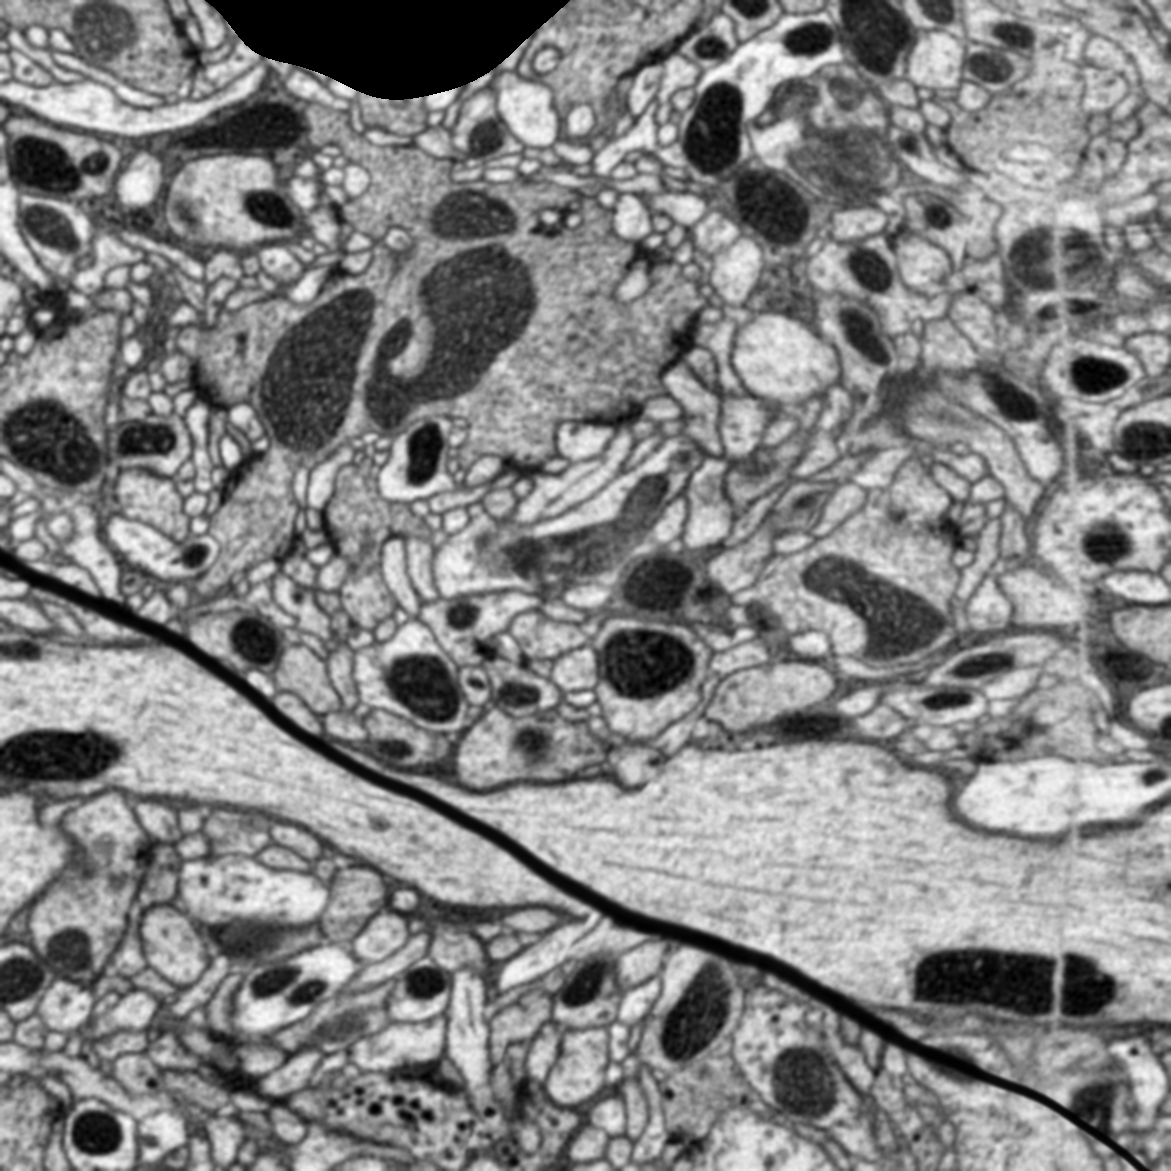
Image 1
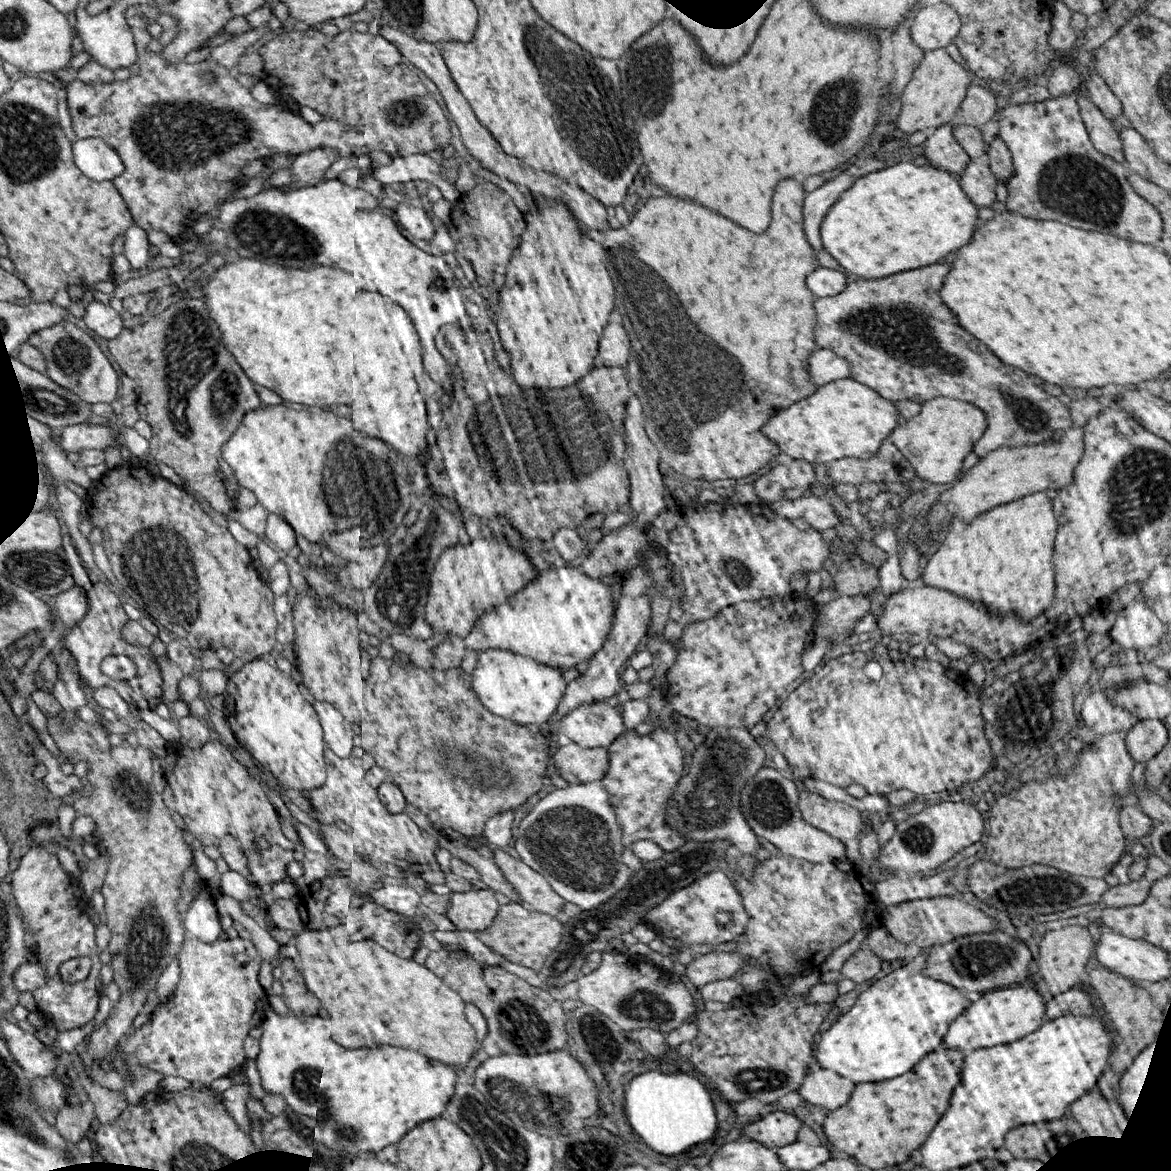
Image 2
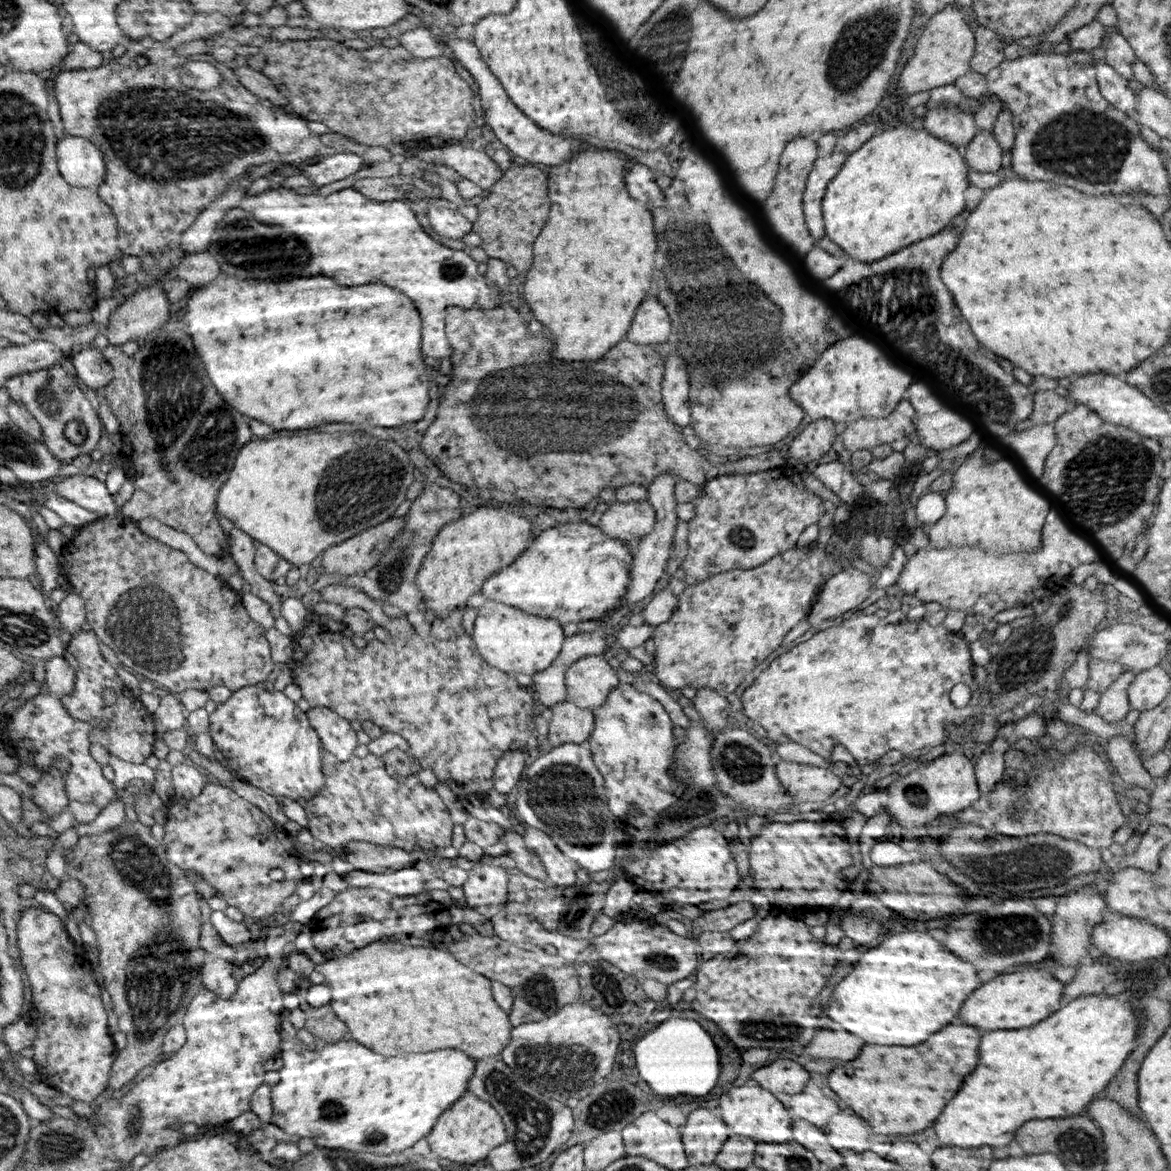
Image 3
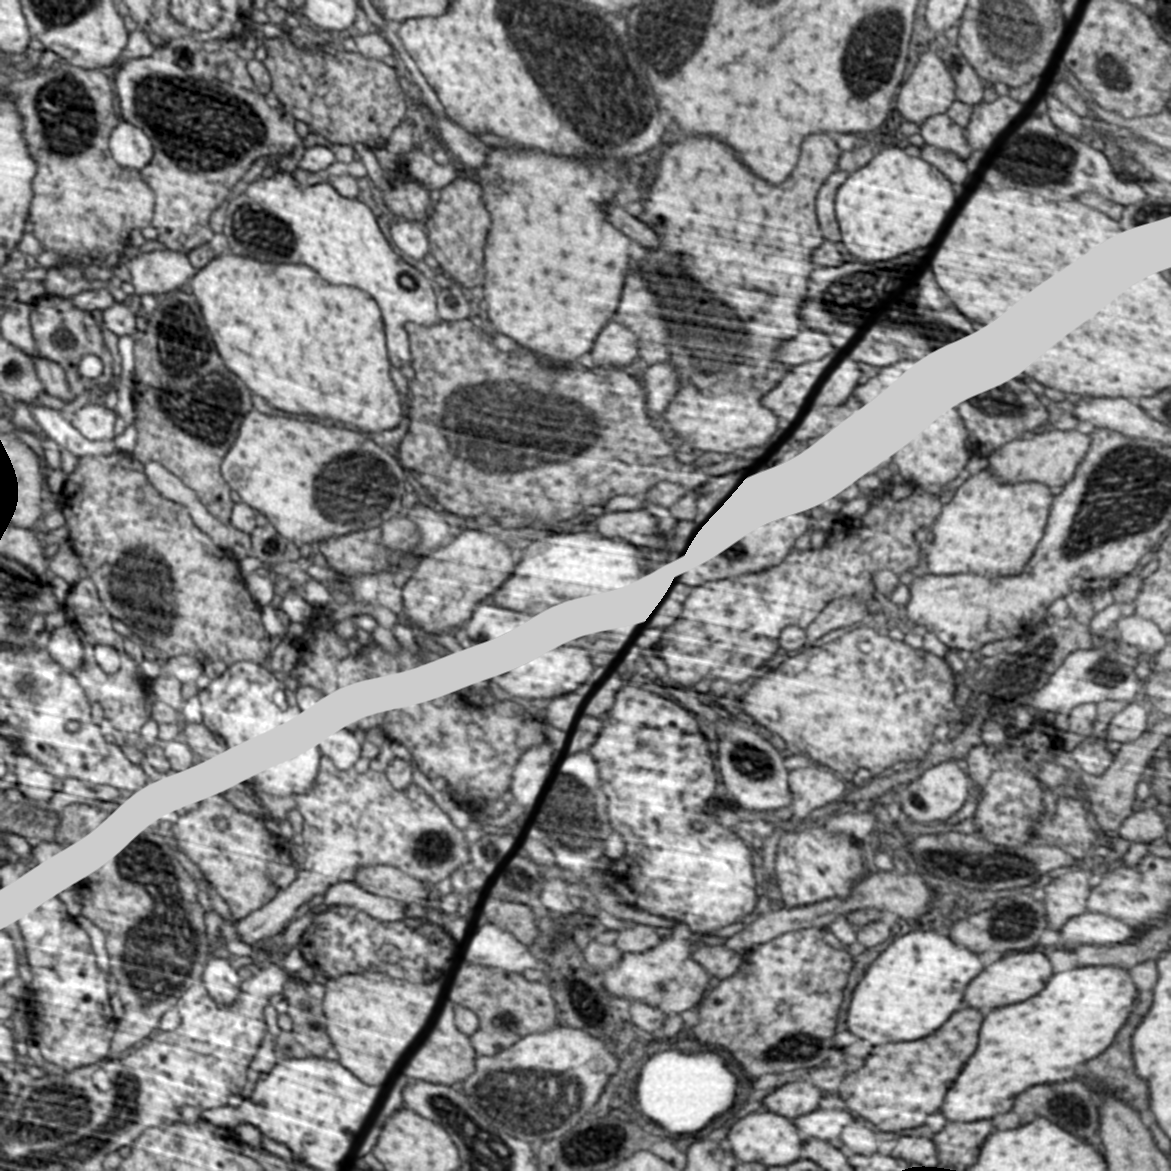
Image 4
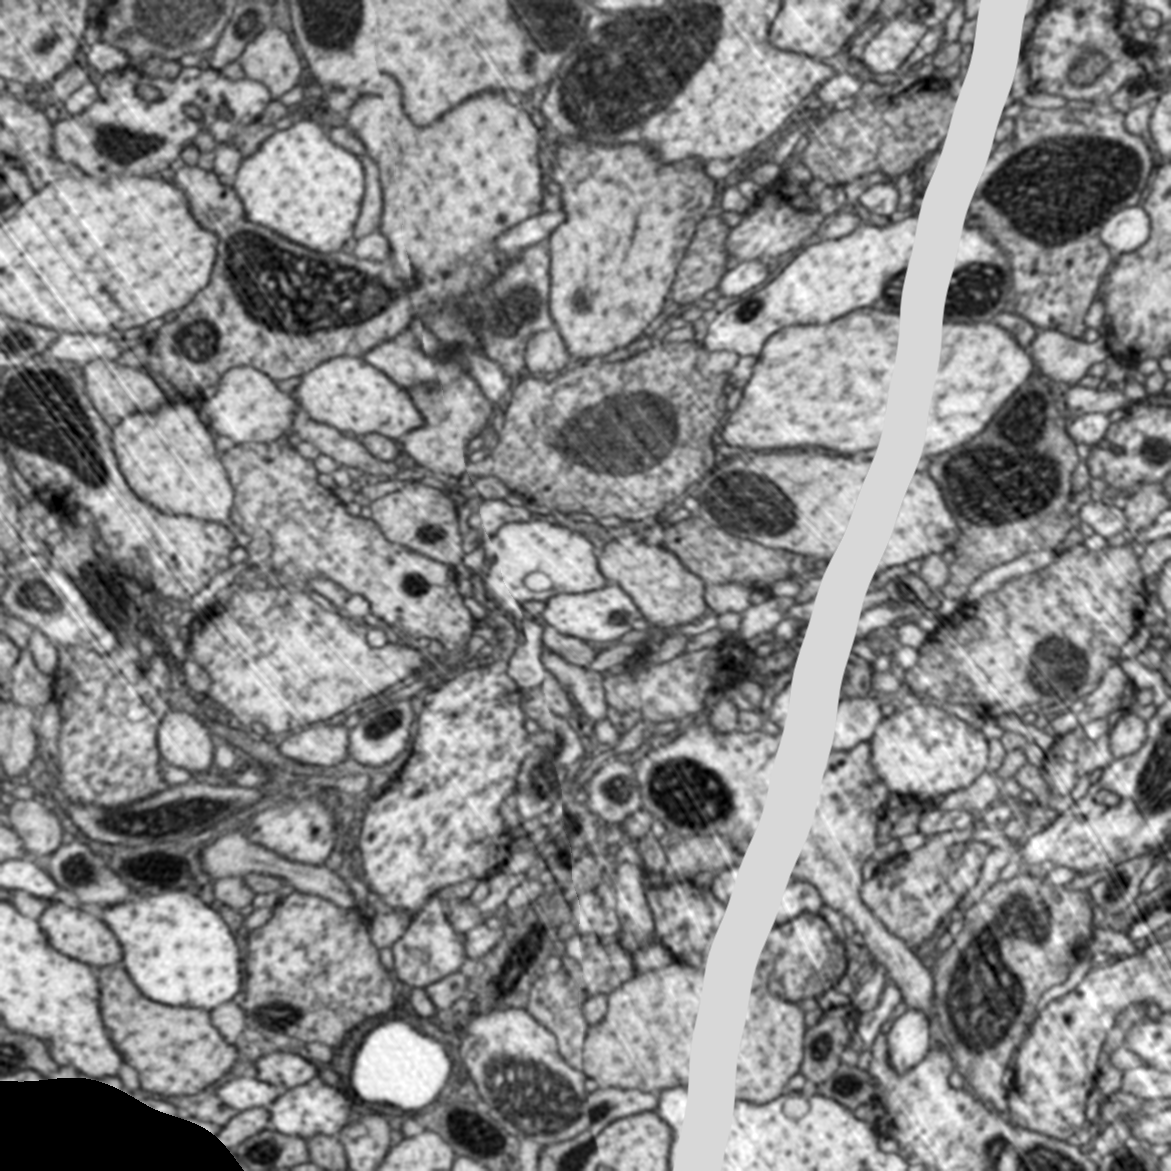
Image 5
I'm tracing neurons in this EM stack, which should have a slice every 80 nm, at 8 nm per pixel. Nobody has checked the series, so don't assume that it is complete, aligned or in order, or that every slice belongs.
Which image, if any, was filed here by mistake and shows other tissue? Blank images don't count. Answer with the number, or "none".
1

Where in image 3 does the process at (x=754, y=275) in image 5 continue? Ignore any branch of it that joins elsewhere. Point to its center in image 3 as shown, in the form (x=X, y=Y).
(x=449, y=223)

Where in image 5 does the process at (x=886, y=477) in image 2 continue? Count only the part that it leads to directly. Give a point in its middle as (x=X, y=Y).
(x=347, y=452)

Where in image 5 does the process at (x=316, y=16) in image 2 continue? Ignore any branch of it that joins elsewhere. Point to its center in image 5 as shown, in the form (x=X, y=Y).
(x=891, y=45)

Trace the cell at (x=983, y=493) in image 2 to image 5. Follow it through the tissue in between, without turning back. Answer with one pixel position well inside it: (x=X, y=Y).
(x=118, y=391)

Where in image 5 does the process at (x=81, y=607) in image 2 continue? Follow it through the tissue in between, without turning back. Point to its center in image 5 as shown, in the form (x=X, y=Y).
(x=1129, y=733)

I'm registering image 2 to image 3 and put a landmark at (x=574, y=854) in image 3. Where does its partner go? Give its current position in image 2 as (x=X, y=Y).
(x=575, y=894)

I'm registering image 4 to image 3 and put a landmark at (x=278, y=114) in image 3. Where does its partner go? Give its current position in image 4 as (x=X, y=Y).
(x=274, y=111)

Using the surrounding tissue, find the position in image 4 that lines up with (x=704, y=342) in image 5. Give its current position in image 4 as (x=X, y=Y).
(x=433, y=317)

